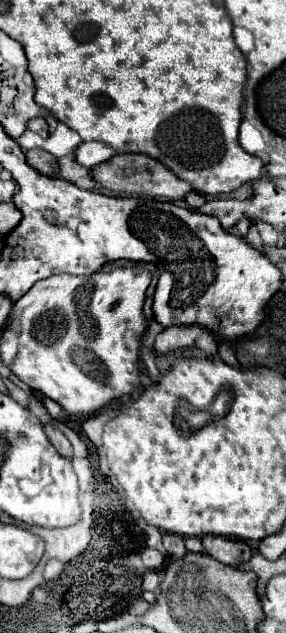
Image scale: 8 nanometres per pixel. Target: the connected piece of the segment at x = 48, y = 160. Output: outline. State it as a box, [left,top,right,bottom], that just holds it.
[26,149,58,177]

